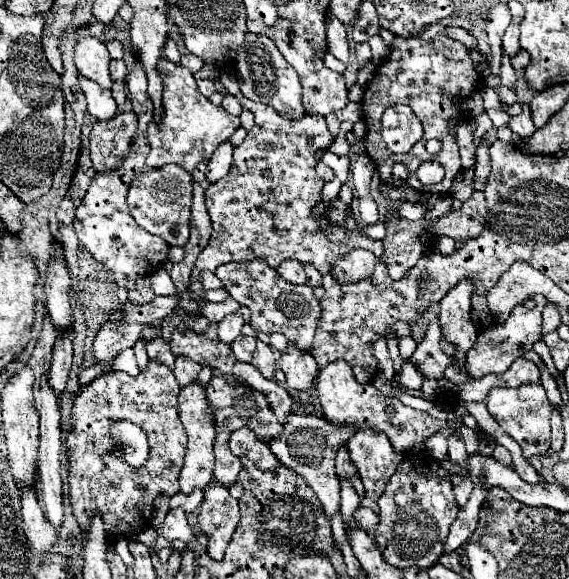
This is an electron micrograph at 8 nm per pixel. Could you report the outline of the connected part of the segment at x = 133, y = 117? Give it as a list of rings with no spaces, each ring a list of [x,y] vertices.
[[[133,110],[121,112],[107,122],[95,122],[91,130],[91,160],[95,170],[117,170],[123,160],[129,156],[129,146],[133,146],[133,138],[137,136],[137,114]]]

